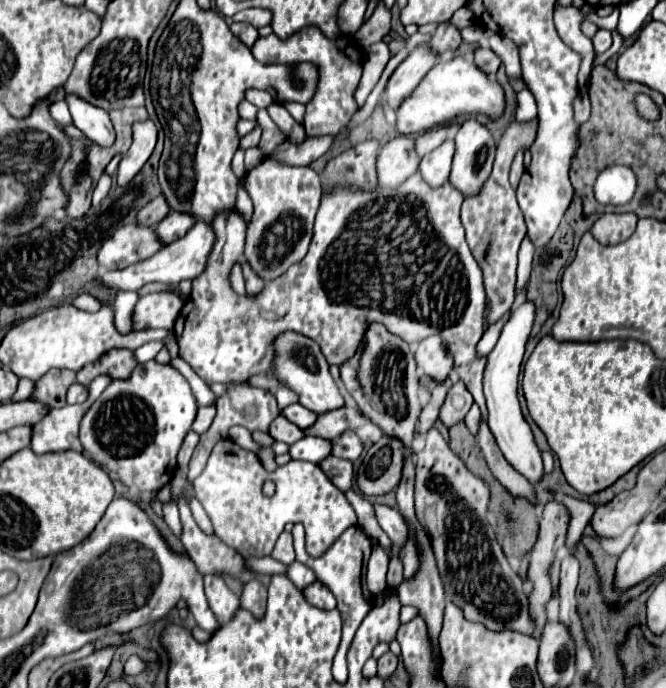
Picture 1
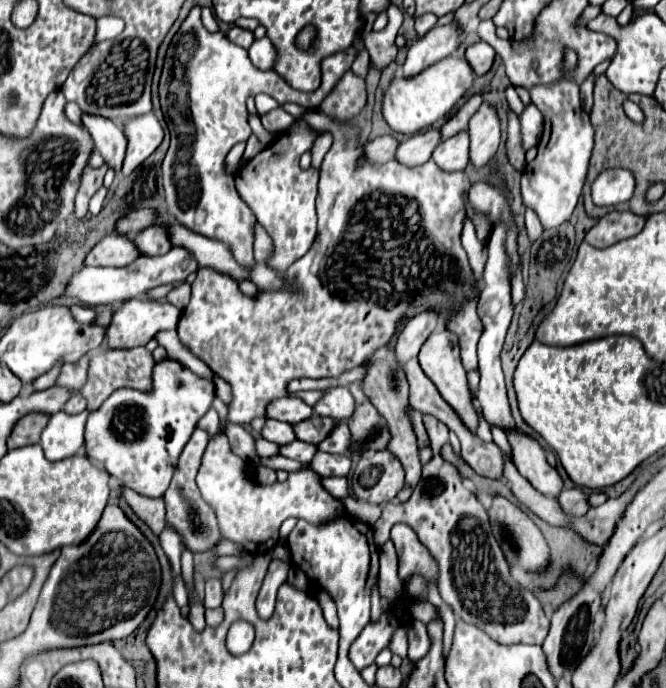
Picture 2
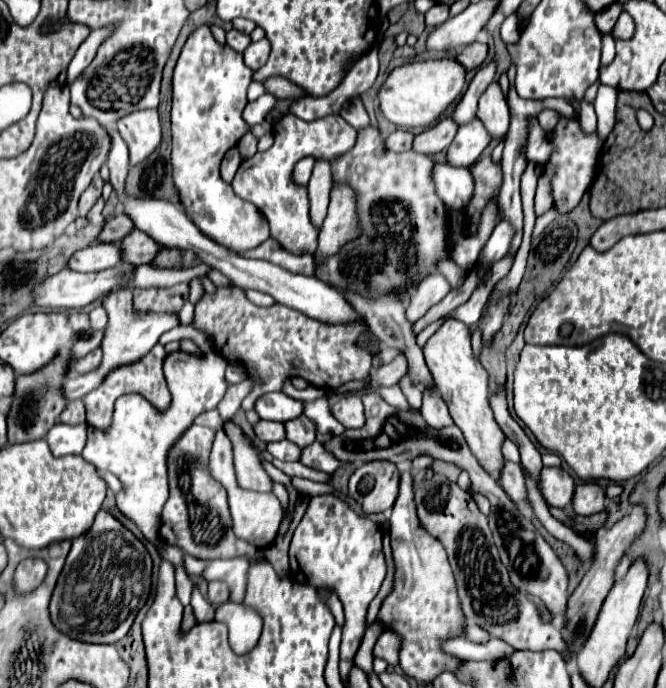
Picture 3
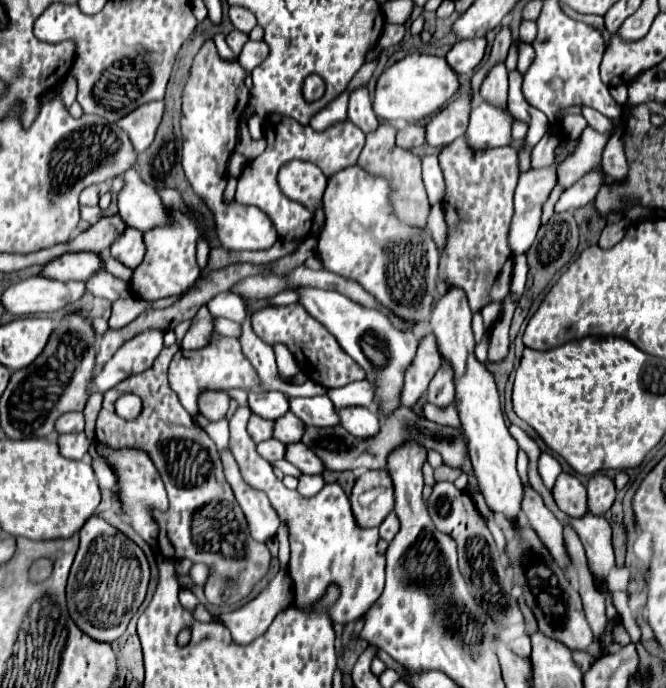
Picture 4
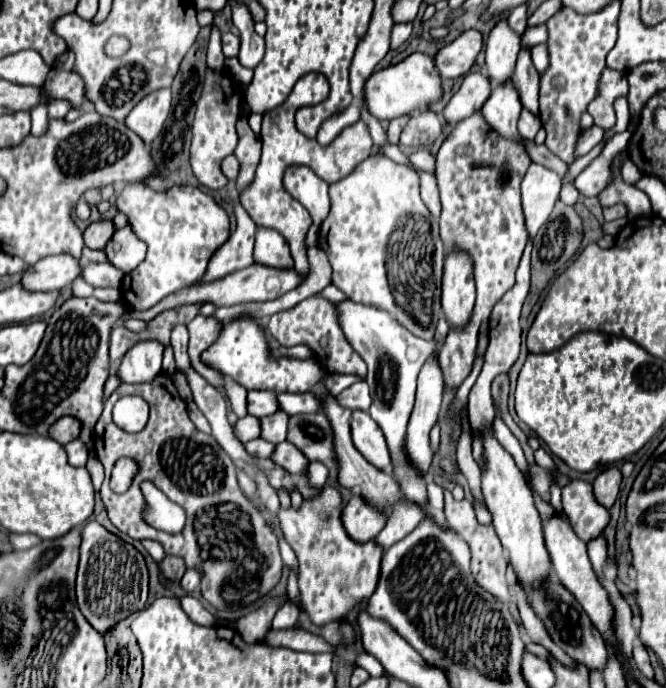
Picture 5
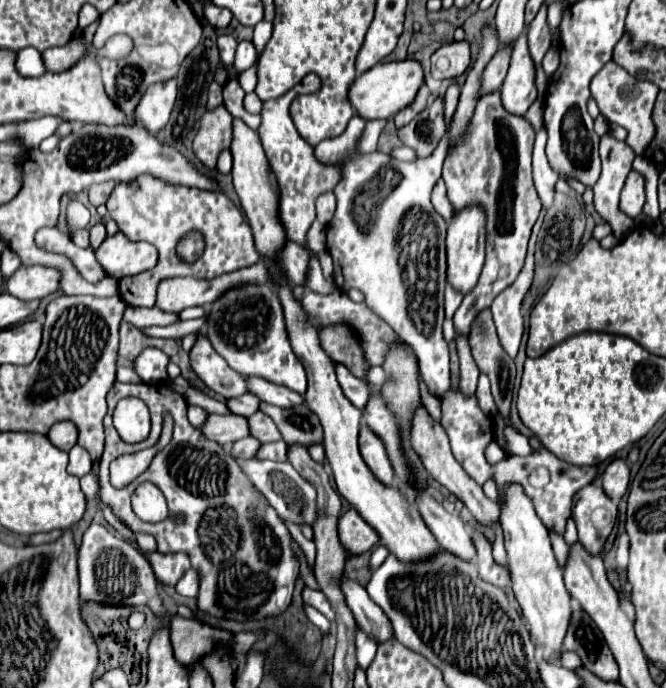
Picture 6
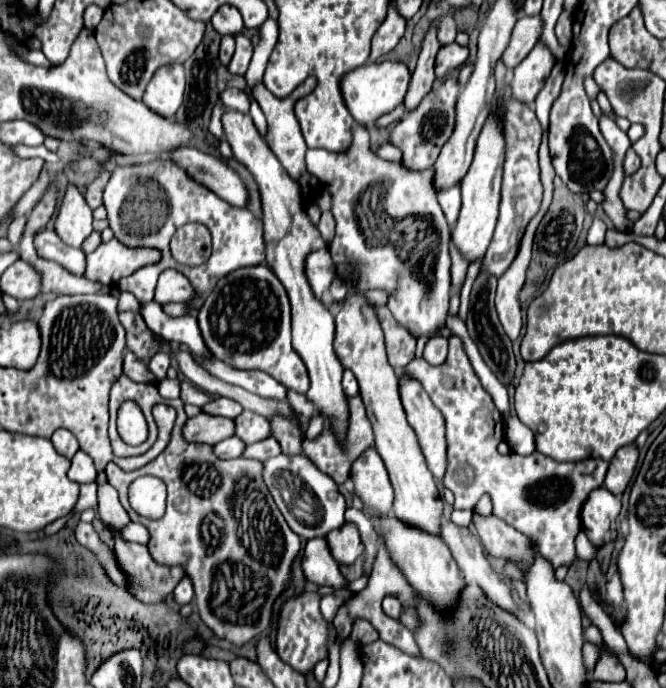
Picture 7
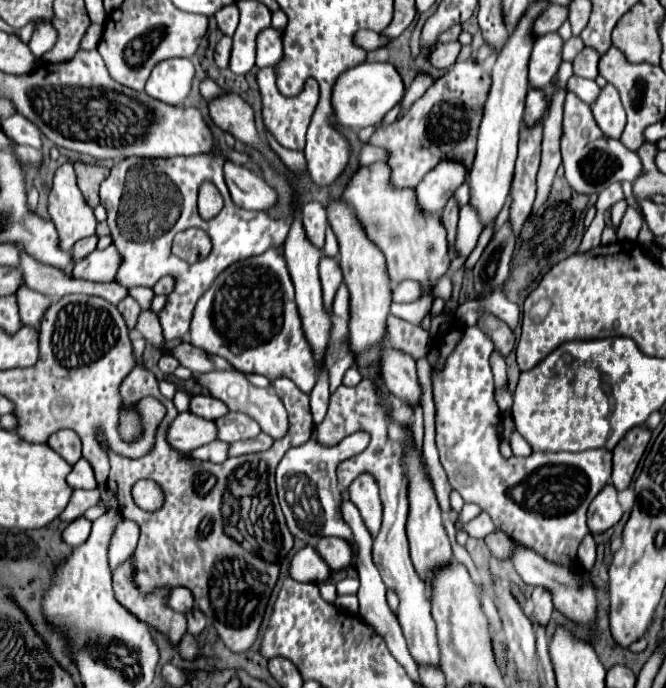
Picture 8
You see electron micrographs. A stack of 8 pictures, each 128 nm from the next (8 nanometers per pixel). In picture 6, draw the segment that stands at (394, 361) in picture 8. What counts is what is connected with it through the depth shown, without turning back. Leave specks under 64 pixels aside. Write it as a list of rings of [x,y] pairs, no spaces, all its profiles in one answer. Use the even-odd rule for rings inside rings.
[[[422,406],[416,410],[416,416],[414,416],[414,420],[412,420],[412,448],[416,448],[416,452],[418,452],[424,468],[428,470],[428,474],[430,474],[434,480],[438,480],[442,486],[446,486],[456,498],[460,498],[460,500],[466,504],[466,508],[472,512],[472,516],[474,516],[480,524],[488,526],[490,522],[498,520],[498,506],[496,506],[496,502],[490,500],[490,498],[482,492],[482,486],[480,486],[478,482],[474,482],[474,480],[464,472],[464,468],[458,464],[458,460],[456,460],[456,458],[452,456],[452,452],[450,452],[450,444],[448,444],[446,432],[442,430],[440,424],[436,424],[436,422],[432,420],[432,416],[430,416]]]

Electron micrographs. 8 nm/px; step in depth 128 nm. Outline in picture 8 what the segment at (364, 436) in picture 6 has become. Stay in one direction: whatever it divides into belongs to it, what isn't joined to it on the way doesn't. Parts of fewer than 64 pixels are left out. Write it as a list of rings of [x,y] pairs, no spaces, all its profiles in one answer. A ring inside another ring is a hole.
[[[362,472],[350,484],[350,500],[360,510],[364,524],[368,524],[368,530],[372,532],[372,536],[376,536],[382,524],[382,502],[380,502],[378,482],[370,472]]]

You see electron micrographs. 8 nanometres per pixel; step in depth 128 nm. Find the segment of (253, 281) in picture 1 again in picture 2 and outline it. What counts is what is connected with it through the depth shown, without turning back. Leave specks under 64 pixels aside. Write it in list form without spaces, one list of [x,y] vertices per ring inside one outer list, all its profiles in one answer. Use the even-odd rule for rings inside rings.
[[[194,6],[168,46],[158,84],[160,106],[172,136],[162,164],[168,214],[176,216],[176,220],[192,232],[228,244],[236,262],[242,268],[252,270],[256,266],[252,256],[252,226],[256,220],[248,204],[240,198],[234,176],[226,172],[224,162],[228,150],[236,142],[248,140],[252,134],[246,100],[264,92],[280,100],[280,104],[294,102],[304,108],[316,108],[336,84],[340,72],[346,72],[352,66],[354,56],[356,50],[348,48],[324,58],[320,64],[320,88],[314,92],[296,92],[278,72],[258,70],[250,62],[248,52],[230,42],[224,32],[208,32],[200,20],[200,6]]]

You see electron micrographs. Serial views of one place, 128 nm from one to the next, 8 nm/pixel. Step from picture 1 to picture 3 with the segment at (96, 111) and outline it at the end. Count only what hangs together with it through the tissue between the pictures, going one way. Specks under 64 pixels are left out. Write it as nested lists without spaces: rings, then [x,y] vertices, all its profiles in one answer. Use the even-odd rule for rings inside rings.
[[[108,130],[108,136],[110,136],[110,152],[108,152],[106,164],[110,168],[110,184],[118,192],[118,198],[124,204],[124,212],[132,218],[132,222],[138,230],[150,234],[162,246],[194,252],[200,258],[200,262],[204,262],[206,266],[210,266],[214,270],[220,270],[228,280],[232,280],[232,284],[240,286],[242,290],[248,290],[248,288],[260,290],[264,294],[270,294],[278,304],[300,310],[300,312],[304,312],[312,318],[318,318],[318,320],[324,320],[324,322],[346,322],[346,320],[354,320],[358,316],[354,312],[354,308],[334,288],[320,282],[316,276],[294,274],[294,272],[280,268],[280,266],[266,262],[266,260],[242,258],[234,250],[228,250],[228,248],[216,244],[214,240],[204,236],[192,224],[192,220],[184,214],[184,210],[178,204],[172,204],[168,200],[158,200],[158,198],[130,198],[130,196],[126,196],[124,194],[124,180],[126,180],[126,174],[128,174],[128,148],[126,148],[124,140],[120,138],[118,130]]]

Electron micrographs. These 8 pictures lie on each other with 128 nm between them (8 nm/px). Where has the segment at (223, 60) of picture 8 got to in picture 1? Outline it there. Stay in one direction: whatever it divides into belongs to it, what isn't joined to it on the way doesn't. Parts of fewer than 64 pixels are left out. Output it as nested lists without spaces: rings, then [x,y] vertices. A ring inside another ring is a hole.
[[[234,22],[234,24],[230,26],[230,30],[232,30],[232,34],[238,36],[246,46],[252,46],[252,44],[258,40],[258,30],[256,30],[254,26],[246,24],[246,22]]]

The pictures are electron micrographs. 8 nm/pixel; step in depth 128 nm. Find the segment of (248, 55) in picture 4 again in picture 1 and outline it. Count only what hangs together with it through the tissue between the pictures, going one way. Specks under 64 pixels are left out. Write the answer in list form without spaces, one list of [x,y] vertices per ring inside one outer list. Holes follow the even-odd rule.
[[[304,28],[290,38],[282,40],[276,34],[270,34],[266,38],[258,38],[256,44],[252,46],[252,52],[256,60],[264,64],[298,64],[298,62],[310,62],[318,68],[318,88],[312,100],[306,104],[306,114],[304,114],[304,130],[306,136],[322,136],[330,134],[336,136],[352,118],[352,114],[358,110],[356,102],[352,98],[358,80],[362,76],[362,60],[364,54],[358,46],[354,46],[346,36],[340,38],[340,44],[346,44],[346,52],[336,46],[338,42],[332,38],[326,38],[318,28]]]

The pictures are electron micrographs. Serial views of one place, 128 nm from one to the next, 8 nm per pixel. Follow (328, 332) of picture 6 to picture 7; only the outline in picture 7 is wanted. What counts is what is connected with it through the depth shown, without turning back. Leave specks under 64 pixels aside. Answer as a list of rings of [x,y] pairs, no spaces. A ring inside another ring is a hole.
[[[352,286],[348,290],[344,306],[336,314],[334,350],[342,366],[352,370],[360,384],[360,396],[366,406],[366,414],[372,424],[372,430],[374,430],[376,450],[382,456],[386,470],[390,474],[390,482],[394,486],[394,494],[396,494],[394,506],[392,506],[394,516],[416,528],[438,534],[440,520],[442,520],[442,502],[440,502],[434,476],[428,472],[420,446],[416,444],[416,434],[406,422],[406,414],[400,404],[398,378],[386,360],[384,336],[380,332],[376,314],[372,312],[372,306],[366,302],[366,298],[362,294],[356,294]]]

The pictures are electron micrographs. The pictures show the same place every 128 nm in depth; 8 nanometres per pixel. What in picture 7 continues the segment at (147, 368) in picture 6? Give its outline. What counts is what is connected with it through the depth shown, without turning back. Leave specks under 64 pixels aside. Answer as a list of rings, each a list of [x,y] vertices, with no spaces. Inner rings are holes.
[[[158,352],[156,356],[150,358],[150,364],[148,364],[148,370],[156,376],[156,380],[160,382],[162,378],[166,378],[166,370],[170,368],[170,356],[164,354],[164,352]]]

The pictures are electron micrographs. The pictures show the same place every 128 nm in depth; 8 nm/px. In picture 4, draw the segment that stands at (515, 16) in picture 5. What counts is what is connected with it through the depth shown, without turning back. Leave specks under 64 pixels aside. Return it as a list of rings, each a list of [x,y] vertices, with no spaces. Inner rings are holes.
[[[502,26],[500,32],[496,34],[496,40],[494,40],[494,46],[492,46],[492,52],[488,56],[488,60],[476,70],[476,74],[472,76],[472,84],[470,84],[470,92],[474,92],[474,96],[478,96],[478,90],[484,82],[484,78],[488,76],[488,72],[506,60],[506,54],[508,54],[508,48],[512,46],[512,36],[510,36],[510,30],[508,26]]]

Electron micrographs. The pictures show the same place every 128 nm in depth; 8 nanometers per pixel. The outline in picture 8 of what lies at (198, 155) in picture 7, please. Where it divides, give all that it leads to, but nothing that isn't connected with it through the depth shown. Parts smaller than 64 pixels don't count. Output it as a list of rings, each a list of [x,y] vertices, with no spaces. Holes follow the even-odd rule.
[[[224,162],[224,180],[228,184],[232,202],[246,210],[268,210],[276,202],[276,194],[266,182],[246,166]]]

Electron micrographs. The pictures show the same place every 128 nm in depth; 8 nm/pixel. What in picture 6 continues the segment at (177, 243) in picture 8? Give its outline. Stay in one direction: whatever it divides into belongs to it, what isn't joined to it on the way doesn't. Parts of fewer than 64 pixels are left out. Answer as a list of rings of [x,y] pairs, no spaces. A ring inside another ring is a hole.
[[[196,234],[186,236],[180,242],[180,256],[184,256],[184,260],[196,260],[196,256],[200,256],[202,250],[204,250],[204,242]]]

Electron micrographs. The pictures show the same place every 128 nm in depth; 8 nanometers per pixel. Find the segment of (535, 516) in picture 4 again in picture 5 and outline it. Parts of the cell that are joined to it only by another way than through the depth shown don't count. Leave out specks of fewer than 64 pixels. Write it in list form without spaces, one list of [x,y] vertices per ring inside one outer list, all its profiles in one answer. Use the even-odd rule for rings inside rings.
[[[558,516],[542,520],[542,530],[544,530],[544,542],[546,542],[546,550],[550,554],[550,562],[552,562],[552,570],[556,574],[556,578],[576,596],[576,600],[582,604],[582,608],[590,616],[592,624],[600,630],[600,634],[604,638],[610,640],[610,644],[616,652],[616,644],[612,638],[612,606],[608,602],[608,594],[604,594],[604,588],[600,588],[600,584],[596,580],[596,574],[594,574],[592,564],[586,554],[586,542],[582,542],[574,534],[570,524],[562,522]]]

